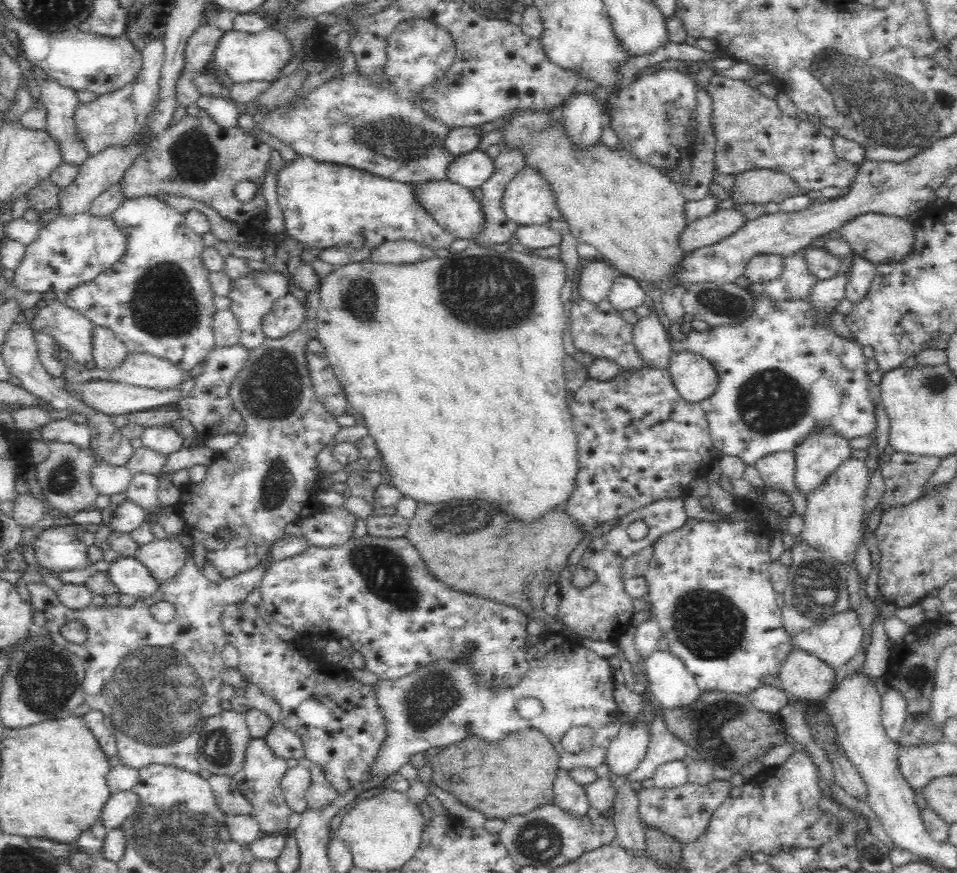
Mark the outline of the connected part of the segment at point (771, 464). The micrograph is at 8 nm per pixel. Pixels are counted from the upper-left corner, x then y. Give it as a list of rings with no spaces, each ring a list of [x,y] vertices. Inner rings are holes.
[[[783,450],[762,458],[755,468],[764,485],[782,487],[792,498],[795,491],[796,460],[794,450]]]

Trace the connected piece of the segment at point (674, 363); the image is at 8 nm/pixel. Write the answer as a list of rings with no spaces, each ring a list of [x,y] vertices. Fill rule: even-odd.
[[[690,350],[676,353],[668,366],[678,393],[687,402],[700,403],[711,398],[720,385],[714,364]]]

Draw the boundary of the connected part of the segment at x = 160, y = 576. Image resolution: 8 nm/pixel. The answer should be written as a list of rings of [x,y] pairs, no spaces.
[[[168,536],[137,545],[133,556],[146,565],[158,583],[162,584],[186,565],[187,550],[174,536]]]

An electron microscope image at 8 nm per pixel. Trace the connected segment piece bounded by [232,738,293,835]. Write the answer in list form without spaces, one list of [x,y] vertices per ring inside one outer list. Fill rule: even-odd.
[[[252,738],[246,748],[246,758],[242,770],[232,776],[238,790],[246,796],[247,802],[251,805],[249,816],[258,822],[264,835],[288,832],[287,822],[293,811],[288,807],[281,787],[281,780],[285,777],[288,769],[286,760],[274,754],[274,751],[266,743],[266,739]]]

